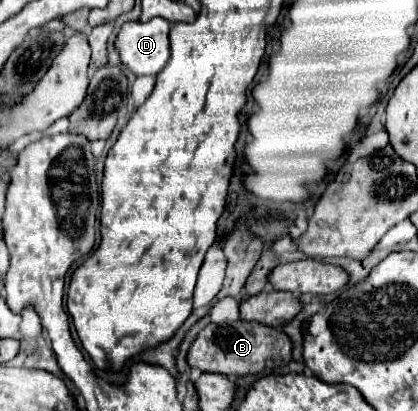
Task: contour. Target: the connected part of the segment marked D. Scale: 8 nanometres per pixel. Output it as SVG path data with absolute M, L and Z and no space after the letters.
M154 17L148 23L124 23L116 35L116 47L134 75L158 75L170 59L170 21Z

